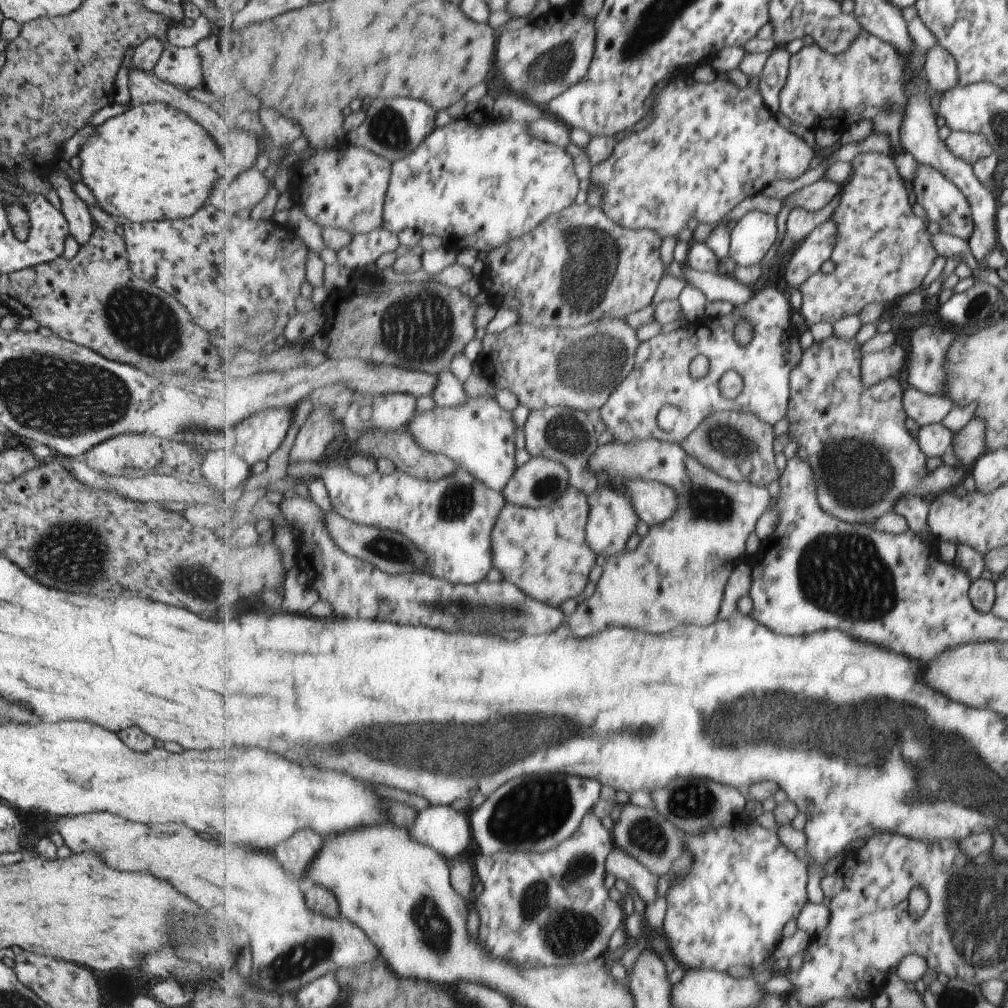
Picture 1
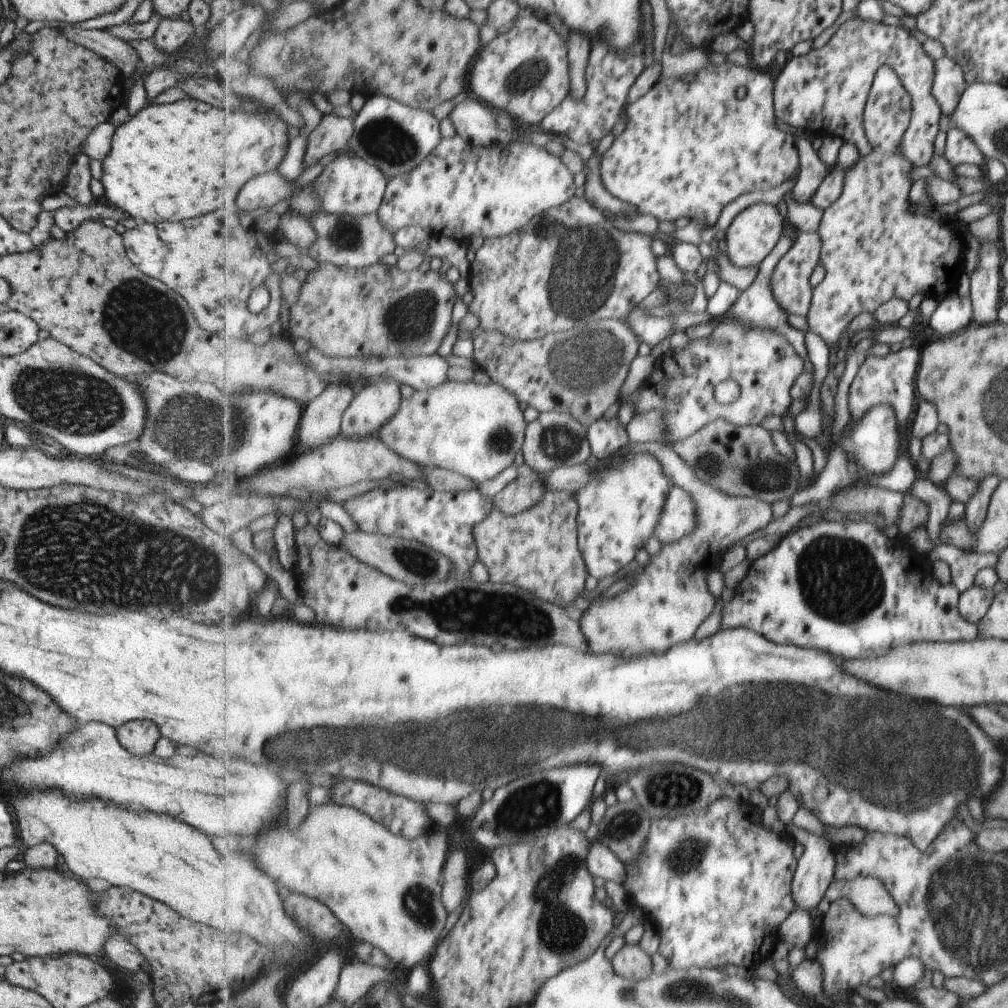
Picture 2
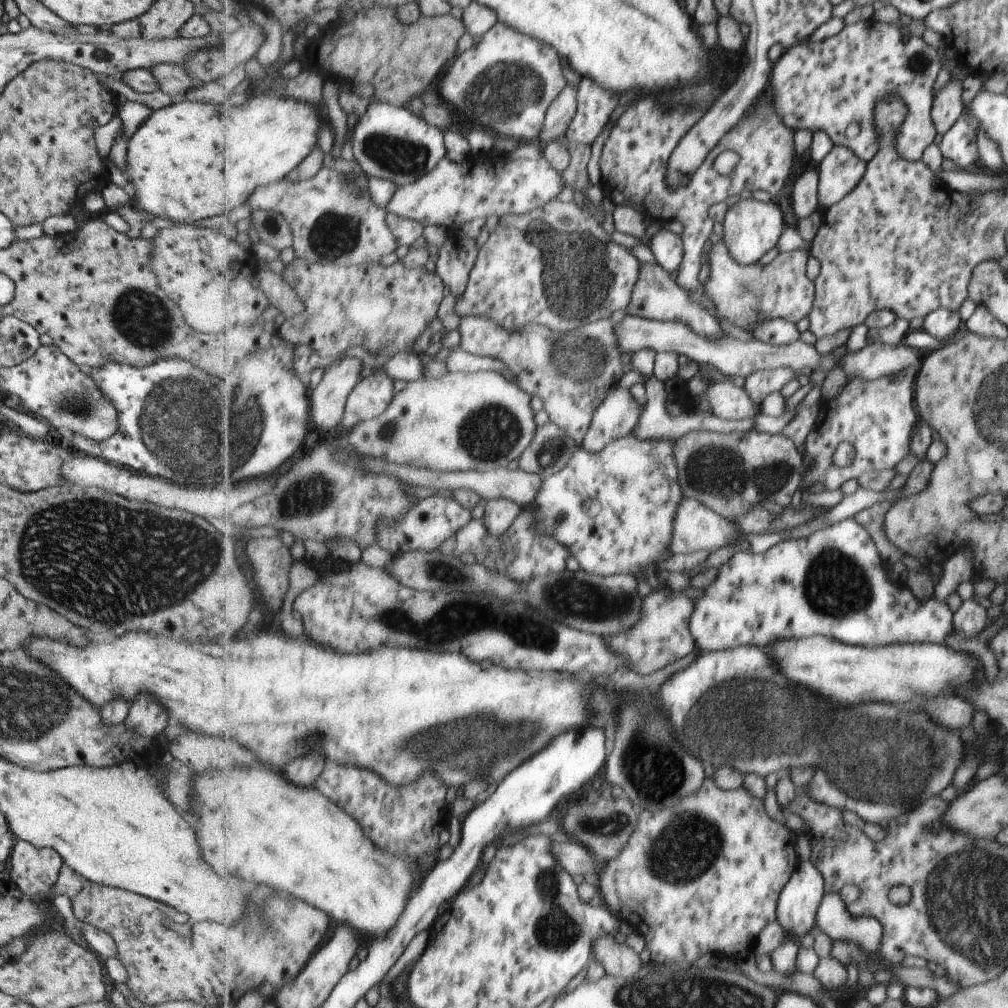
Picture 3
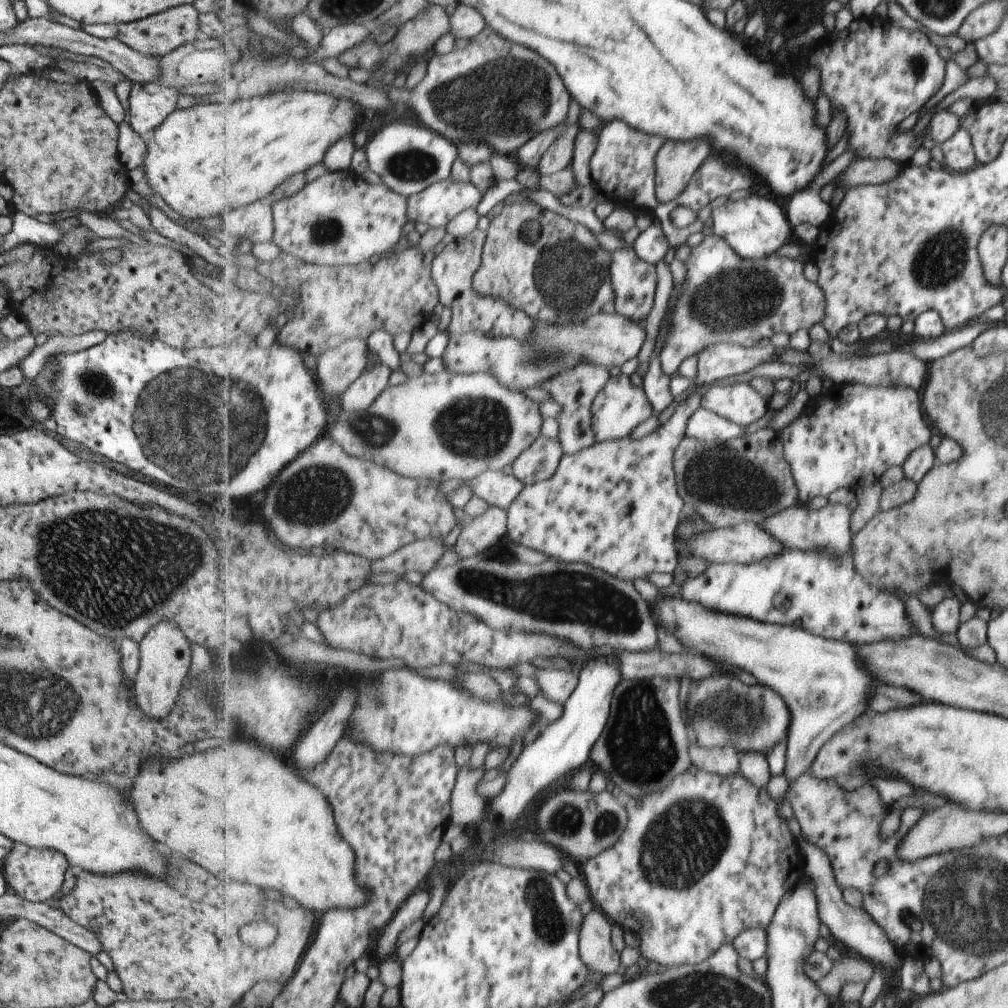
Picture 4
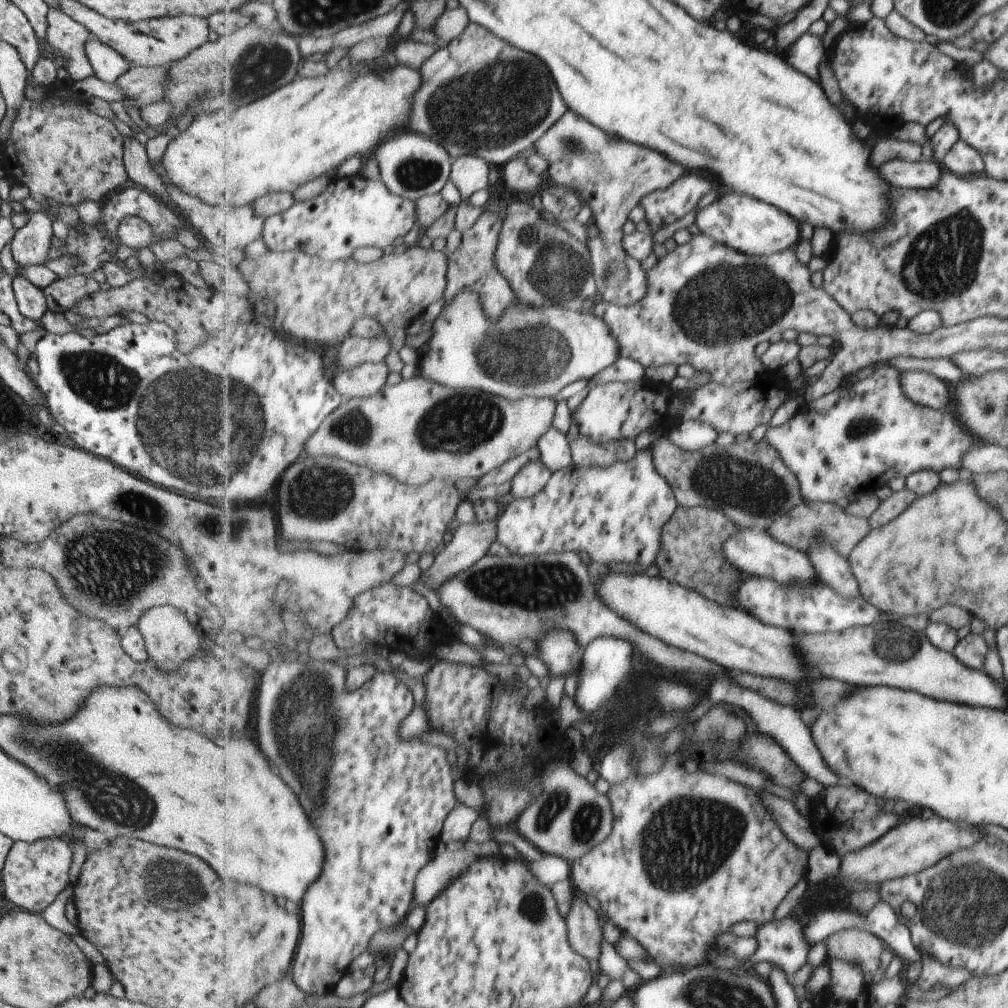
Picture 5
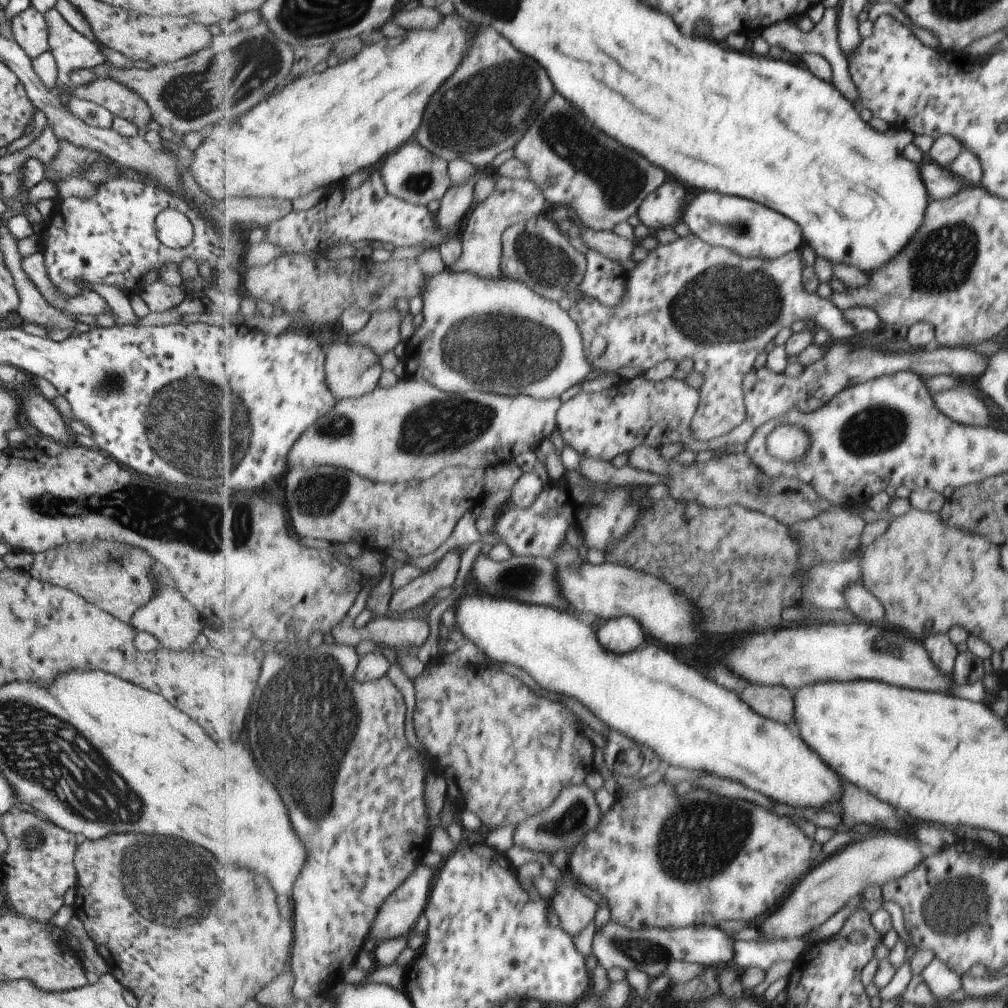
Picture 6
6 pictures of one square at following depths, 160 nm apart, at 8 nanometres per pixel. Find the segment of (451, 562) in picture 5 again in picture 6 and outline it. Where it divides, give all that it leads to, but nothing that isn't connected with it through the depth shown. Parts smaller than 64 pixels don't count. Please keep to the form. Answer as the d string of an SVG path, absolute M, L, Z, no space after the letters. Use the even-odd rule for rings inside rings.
M452 551L431 571L413 580L408 586L398 589L392 596L389 610L396 614L406 614L430 600L438 590L450 588L458 580L460 562L464 551Z

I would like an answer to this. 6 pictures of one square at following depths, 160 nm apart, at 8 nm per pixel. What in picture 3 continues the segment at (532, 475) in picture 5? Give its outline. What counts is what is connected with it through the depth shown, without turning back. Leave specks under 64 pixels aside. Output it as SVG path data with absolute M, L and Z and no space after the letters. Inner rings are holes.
M551 420L546 426L539 426L533 444L516 466L547 479L562 472L578 448L577 440Z

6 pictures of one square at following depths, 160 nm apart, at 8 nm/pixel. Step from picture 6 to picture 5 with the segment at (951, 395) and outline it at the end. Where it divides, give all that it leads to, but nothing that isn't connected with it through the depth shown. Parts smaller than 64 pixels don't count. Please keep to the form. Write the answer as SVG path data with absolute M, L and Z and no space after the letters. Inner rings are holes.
M905 372L901 373L901 384L907 396L918 404L941 411L953 406L948 384L937 376L927 372Z

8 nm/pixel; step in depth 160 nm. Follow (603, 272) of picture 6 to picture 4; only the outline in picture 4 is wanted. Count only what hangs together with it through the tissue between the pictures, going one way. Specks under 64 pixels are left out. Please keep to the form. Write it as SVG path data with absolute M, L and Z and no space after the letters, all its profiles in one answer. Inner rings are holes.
M670 140L662 154L658 154L658 190L661 199L669 203L684 194L710 154L710 140L702 140L698 144L674 144ZM624 247L611 254L611 275L617 299L616 311L632 320L640 320L646 324L647 318L656 302L656 290L658 290L658 270L655 264L645 261L634 247Z

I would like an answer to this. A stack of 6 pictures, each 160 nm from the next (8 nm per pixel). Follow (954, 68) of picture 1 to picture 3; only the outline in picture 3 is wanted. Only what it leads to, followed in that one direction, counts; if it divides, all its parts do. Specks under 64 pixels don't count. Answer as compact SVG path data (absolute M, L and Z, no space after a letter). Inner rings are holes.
M951 78L937 95L933 106L933 119L934 124L937 125L938 134L945 135L952 130L961 115L966 114L966 107L960 99L961 94L962 83Z

